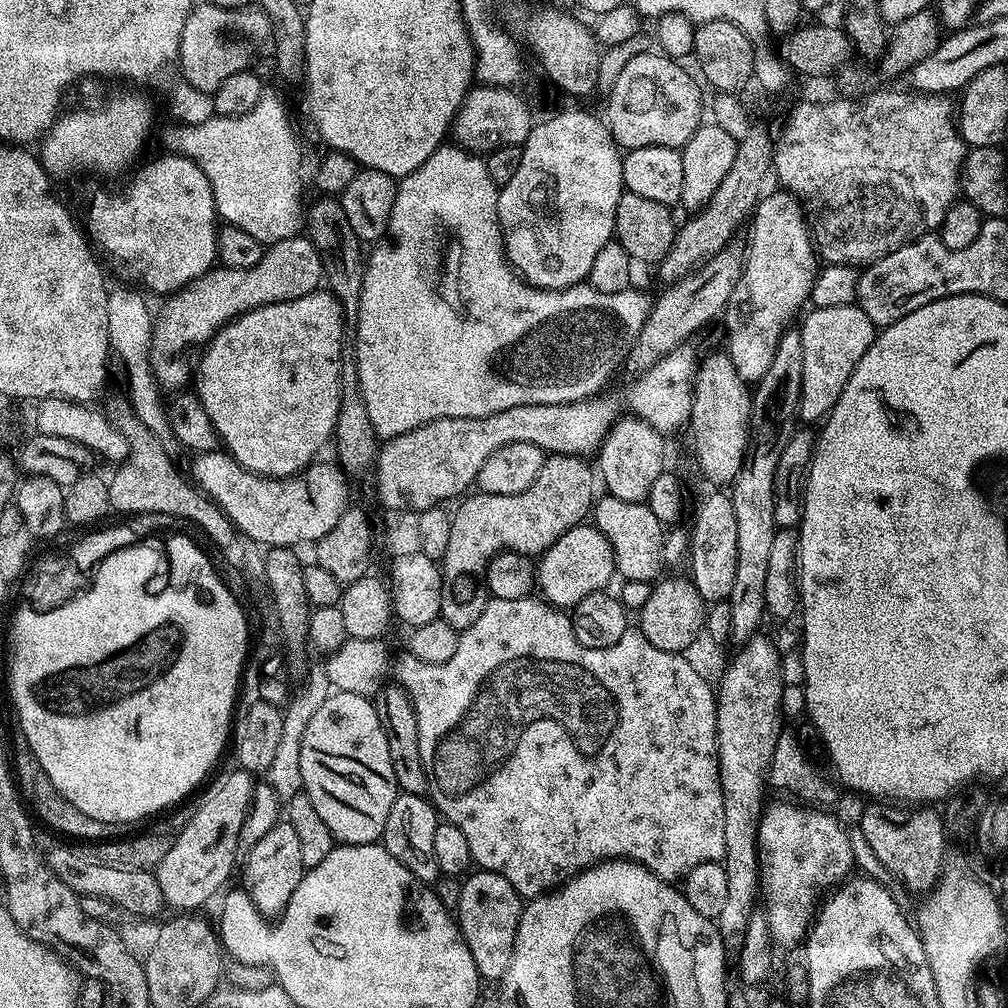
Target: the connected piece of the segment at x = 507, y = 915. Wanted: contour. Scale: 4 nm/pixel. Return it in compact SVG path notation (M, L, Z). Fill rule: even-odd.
M476 870L463 877L462 898L458 898L454 915L466 946L470 946L474 966L485 981L503 981L510 966L514 938L518 934L518 922L524 912L524 905L525 901L518 894L518 890L514 890L514 886L510 886L510 882L502 878L502 874Z

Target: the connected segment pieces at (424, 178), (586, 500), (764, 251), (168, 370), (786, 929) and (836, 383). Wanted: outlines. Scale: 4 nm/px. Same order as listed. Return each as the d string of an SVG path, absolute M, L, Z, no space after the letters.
M456 142L441 144L434 154L430 154L430 158L426 158L426 162L422 162L418 170L397 183L388 231L373 247L377 248L366 256L362 302L358 306L358 378L362 386L362 398L366 398L366 410L370 413L370 422L374 422L377 437L401 436L442 418L481 420L483 416L510 410L510 406L571 404L573 400L595 397L599 393L596 391L611 378L616 360L623 361L628 355L628 349L638 338L650 307L649 297L644 297L642 293L629 290L618 294L602 294L587 282L576 284L573 288L535 288L520 279L504 254L504 235L498 218L499 197L500 188L494 178L490 178L487 159Z
M552 454L547 457L542 466L542 470L538 470L538 478L534 478L534 482L530 482L530 486L526 486L526 490L522 490L518 494L486 494L482 491L477 491L476 496L468 494L459 501L460 504L456 508L456 513L451 513L451 526L450 526L450 544L446 549L445 556L442 559L442 575L444 577L444 597L442 598L442 606L440 607L440 619L446 621L451 627L457 630L463 630L474 626L474 621L482 615L482 610L490 599L488 591L488 584L484 580L484 575L488 569L488 562L496 555L497 552L507 550L509 552L521 552L523 556L530 556L533 558L539 557L545 550L549 548L558 538L562 538L562 534L566 534L572 528L577 528L579 524L585 523L589 519L590 513L594 507L594 495L592 491L595 490L596 484L598 488L598 480L594 475L594 468L587 464L583 455L565 455L565 454Z
M783 190L761 195L750 217L748 248L743 253L744 269L734 294L722 313L728 331L726 351L738 370L738 378L755 386L770 370L774 350L796 311L809 303L812 283L818 271L818 256L804 218L804 209L795 196Z
M304 234L291 236L271 245L258 266L253 268L234 270L223 266L213 267L207 276L200 277L175 293L169 299L172 301L155 317L152 350L154 374L165 389L183 389L187 385L184 383L187 380L189 383L194 372L194 353L207 344L228 321L235 320L251 308L260 308L263 304L302 298L317 291L323 280L322 258L312 241Z
M792 804L769 807L760 820L762 860L766 865L762 896L768 899L768 928L776 942L803 941L810 931L822 897L853 871L852 840L844 833L847 832L845 825L831 811L819 812L812 808L816 806L800 807L804 808L795 808Z
M855 303L846 306L826 306L812 308L804 324L799 325L802 338L802 390L800 391L800 405L796 411L797 417L808 424L819 425L831 412L838 402L842 390L846 390L846 382L850 382L850 374L854 374L854 366L862 362L862 354L870 350L878 335L877 325L866 318L866 314Z

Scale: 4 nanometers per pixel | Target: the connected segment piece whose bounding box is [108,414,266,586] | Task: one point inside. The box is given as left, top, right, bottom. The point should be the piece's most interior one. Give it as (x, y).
(148, 482)

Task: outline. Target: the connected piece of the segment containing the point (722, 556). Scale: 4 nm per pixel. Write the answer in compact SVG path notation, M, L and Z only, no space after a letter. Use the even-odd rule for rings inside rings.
M714 490L696 508L696 521L690 527L690 579L705 605L727 600L734 590L734 573L738 571L738 521L734 518L734 502L724 490Z

